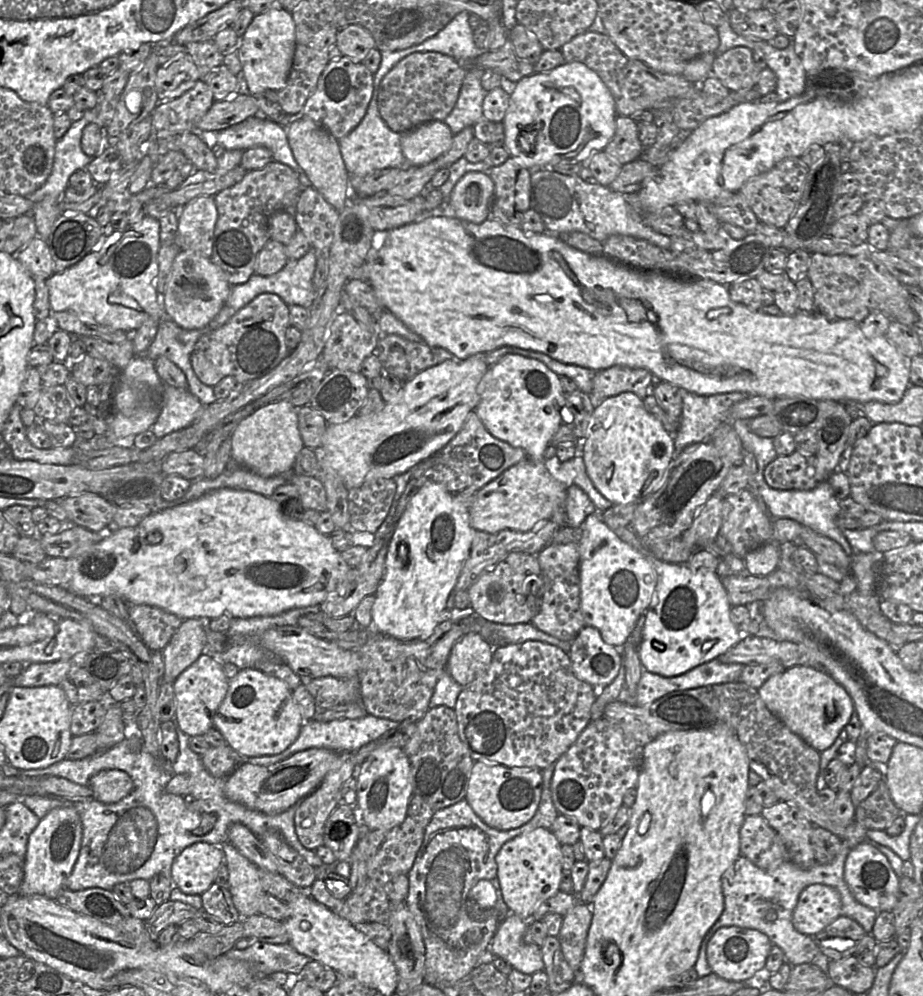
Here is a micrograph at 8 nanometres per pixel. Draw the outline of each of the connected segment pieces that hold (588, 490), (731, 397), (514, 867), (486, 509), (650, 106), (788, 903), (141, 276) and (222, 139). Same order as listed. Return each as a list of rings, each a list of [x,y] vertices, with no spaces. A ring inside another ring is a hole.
[[[575,454],[568,461],[559,462],[559,467],[563,473],[566,473],[571,478],[572,485],[579,487],[588,496],[598,512],[603,512],[613,505],[593,485],[587,475],[582,456]]]
[[[680,388],[683,399],[682,414],[677,432],[674,434],[674,457],[686,447],[710,441],[716,428],[729,422],[730,408],[737,402],[751,397],[743,392],[730,392],[701,396]]]
[[[535,828],[503,844],[495,862],[503,900],[511,914],[530,921],[537,906],[559,891],[563,871],[561,846],[546,828]]]
[[[524,459],[478,490],[469,508],[470,525],[476,531],[490,534],[502,530],[529,531],[550,520],[556,509],[565,508],[566,489],[551,475],[545,462]]]
[[[588,30],[565,43],[560,48],[560,51],[562,52],[566,62],[581,62],[598,74],[598,76],[610,90],[615,100],[617,116],[632,116],[633,114],[642,110],[666,109],[667,107],[671,106],[675,100],[695,93],[696,89],[699,88],[699,85],[689,82],[682,75],[661,73],[649,67],[642,61],[628,58],[619,50],[619,48],[606,34],[600,34]]]
[[[842,842],[841,850],[830,863],[815,863],[806,869],[800,868],[790,861],[784,861],[773,870],[763,870],[745,856],[740,855],[722,875],[724,909],[701,943],[698,958],[694,965],[698,976],[704,977],[712,973],[707,961],[707,944],[712,935],[724,926],[737,926],[761,931],[769,937],[772,944],[782,949],[785,961],[791,966],[811,963],[820,952],[819,946],[821,945],[816,942],[814,936],[802,934],[794,928],[792,914],[801,892],[812,884],[824,884],[836,888],[841,897],[841,916],[855,920],[866,933],[870,934],[878,912],[858,902],[844,880],[844,864],[850,850],[851,848]]]
[[[150,216],[104,237],[98,247],[78,263],[46,280],[51,313],[72,312],[131,335],[149,319],[169,319],[156,289],[160,247],[159,219]]]
[[[258,114],[249,117],[245,121],[233,125],[227,129],[217,131],[213,136],[213,142],[223,146],[226,151],[229,150],[247,150],[255,147],[265,147],[272,152],[273,160],[289,166],[299,177],[303,188],[311,187],[312,184],[308,177],[297,163],[288,143],[287,128],[271,121],[270,119]]]

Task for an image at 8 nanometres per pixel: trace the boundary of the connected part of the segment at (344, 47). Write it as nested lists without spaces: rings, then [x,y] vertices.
[[[349,25],[338,31],[336,46],[343,56],[349,57],[354,62],[363,63],[368,53],[376,48],[376,42],[364,27]]]

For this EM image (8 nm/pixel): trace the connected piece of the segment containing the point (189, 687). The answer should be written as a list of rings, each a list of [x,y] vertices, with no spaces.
[[[202,653],[173,682],[175,693],[175,716],[179,728],[187,735],[203,735],[213,727],[213,718],[223,701],[229,686],[229,680],[223,671],[223,664],[217,657]]]

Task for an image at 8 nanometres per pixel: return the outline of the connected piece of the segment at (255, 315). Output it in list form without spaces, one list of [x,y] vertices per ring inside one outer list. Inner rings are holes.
[[[262,293],[226,324],[198,340],[191,354],[193,370],[202,383],[212,387],[227,376],[234,376],[242,383],[261,378],[287,355],[285,334],[290,325],[289,306],[276,294]]]

